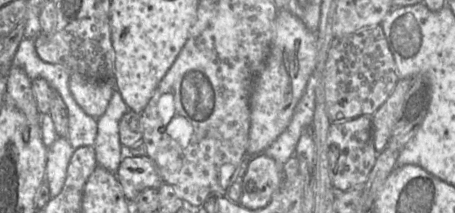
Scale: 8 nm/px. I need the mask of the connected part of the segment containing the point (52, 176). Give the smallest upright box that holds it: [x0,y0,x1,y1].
[45,137,74,197]

